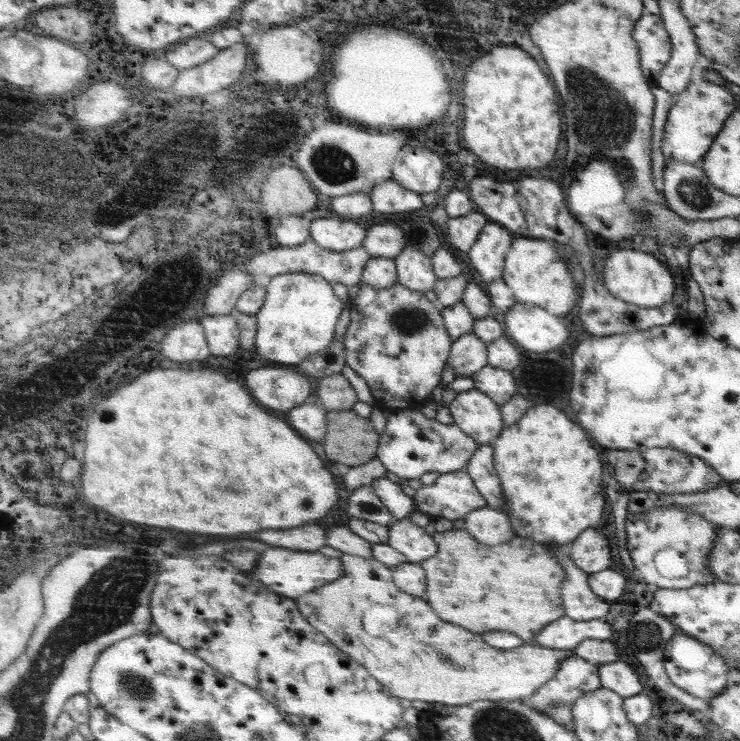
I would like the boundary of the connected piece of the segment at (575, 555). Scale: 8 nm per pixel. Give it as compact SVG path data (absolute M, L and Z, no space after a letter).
M593 528L583 530L569 548L571 562L585 574L595 574L609 568L609 544Z

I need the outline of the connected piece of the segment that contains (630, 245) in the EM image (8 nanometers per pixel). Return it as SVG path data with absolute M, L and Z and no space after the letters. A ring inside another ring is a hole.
M637 240L627 242L625 246L615 246L613 252L607 254L605 266L603 266L603 286L611 294L611 298L625 302L629 306L637 308L661 308L663 304L673 300L673 278L667 272L663 260L659 254L645 254L639 250Z

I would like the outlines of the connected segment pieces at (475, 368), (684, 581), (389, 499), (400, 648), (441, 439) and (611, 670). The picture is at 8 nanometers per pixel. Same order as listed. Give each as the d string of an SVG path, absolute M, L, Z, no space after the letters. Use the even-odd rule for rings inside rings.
M465 334L451 344L449 362L455 378L471 378L487 366L487 346L473 334Z
M679 506L671 508L657 508L643 514L627 514L625 520L625 534L627 534L627 552L641 576L643 582L655 584L657 588L691 588L695 584L713 582L707 570L707 554L713 546L717 526L709 524L703 518L697 518L693 512L685 512ZM659 550L677 550L683 560L685 568L665 568L665 560L659 558Z
M377 478L373 484L373 490L375 494L385 502L385 506L391 510L393 516L397 516L397 520L409 520L409 514L413 510L417 510L417 504L415 504L415 498L409 498L399 484L395 484L393 480L389 478Z
M341 554L341 562L345 566L343 578L335 580L331 586L323 586L315 590L307 598L299 600L299 608L303 616L335 646L351 654L359 664L367 666L371 674L383 682L397 698L407 700L423 700L427 704L443 704L443 706L465 706L471 702L515 702L519 698L527 698L539 690L545 682L553 678L559 662L571 652L547 650L535 644L523 644L515 650L497 650L489 646L481 634L455 626L451 622L441 620L433 608L421 600L401 590L395 582L395 572L379 562L377 558L363 558L357 554Z
M397 410L387 418L387 430L381 436L379 444L379 460L393 472L397 478L403 480L419 480L425 472L439 472L439 474L455 474L457 470L465 470L471 454L475 454L477 442L467 436L455 424L439 424L423 414L423 410Z
M621 660L599 666L601 688L617 692L621 698L629 698L641 692L641 684L637 682L635 672Z

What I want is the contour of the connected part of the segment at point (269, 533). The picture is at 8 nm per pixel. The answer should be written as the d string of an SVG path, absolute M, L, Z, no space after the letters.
M317 524L299 526L299 530L265 530L259 534L251 534L255 540L263 540L273 546L299 550L299 552L317 552L321 546L327 546L327 530Z

